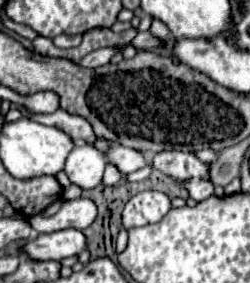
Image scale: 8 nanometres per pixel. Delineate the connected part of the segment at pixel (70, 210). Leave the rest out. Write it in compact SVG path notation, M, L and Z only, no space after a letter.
M76 198L62 204L54 216L36 214L30 218L30 226L36 232L56 232L64 228L88 228L96 218L96 204L88 198Z

